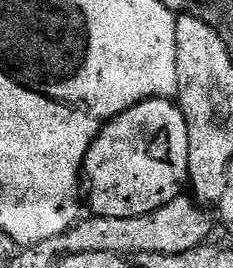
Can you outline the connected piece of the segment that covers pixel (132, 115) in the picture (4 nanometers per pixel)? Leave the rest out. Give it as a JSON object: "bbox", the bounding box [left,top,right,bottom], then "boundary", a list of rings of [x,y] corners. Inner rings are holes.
{"bbox":[84,97,190,219],"boundary":[[[152,97],[149,101],[130,107],[109,121],[94,139],[84,160],[86,185],[92,188],[92,210],[98,217],[126,219],[136,217],[140,213],[153,213],[158,207],[166,207],[166,203],[185,192],[188,180],[188,156],[190,155],[190,139],[184,112],[175,100],[166,97]]]}

